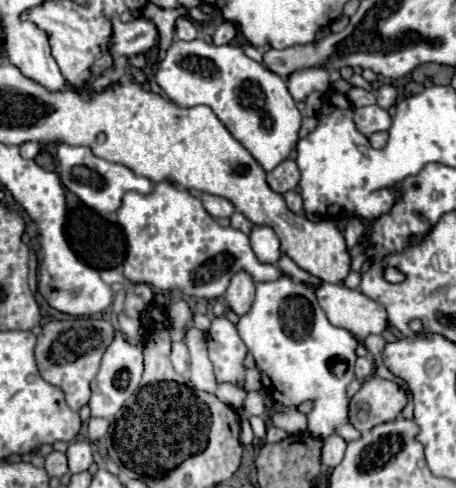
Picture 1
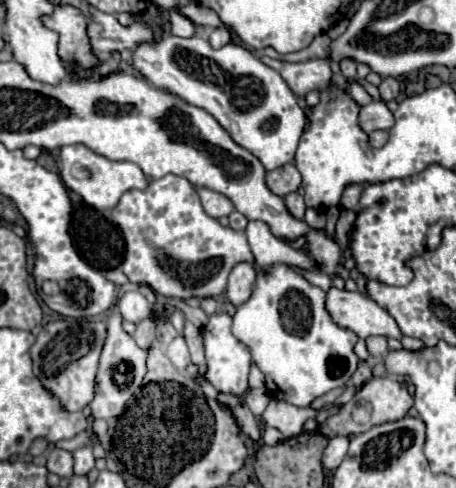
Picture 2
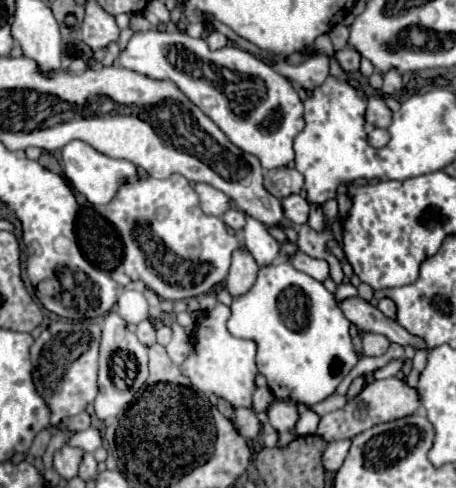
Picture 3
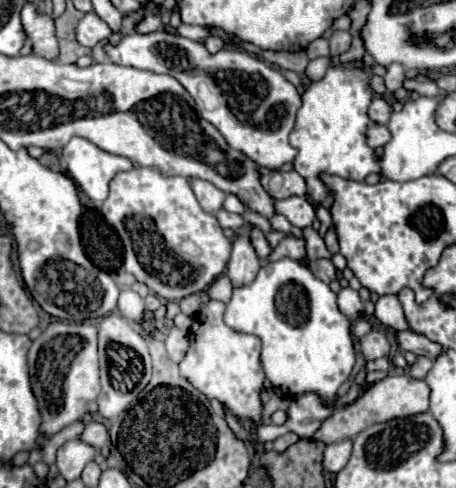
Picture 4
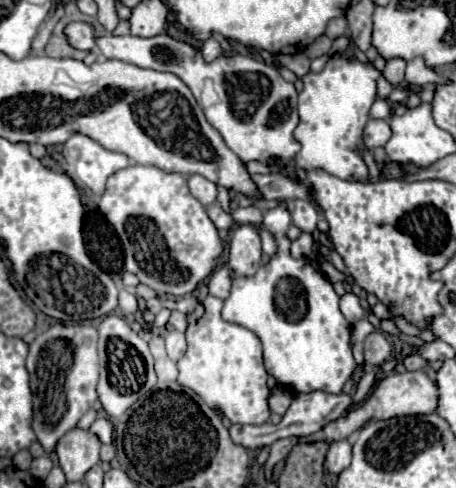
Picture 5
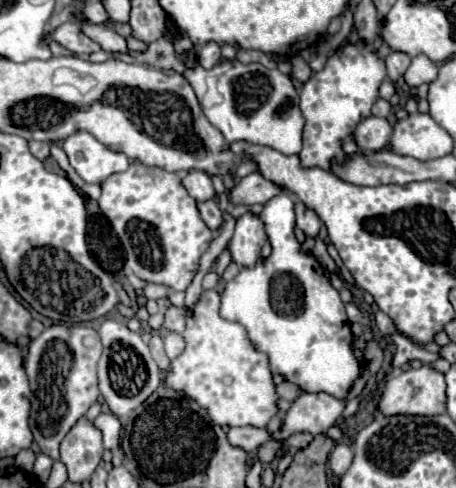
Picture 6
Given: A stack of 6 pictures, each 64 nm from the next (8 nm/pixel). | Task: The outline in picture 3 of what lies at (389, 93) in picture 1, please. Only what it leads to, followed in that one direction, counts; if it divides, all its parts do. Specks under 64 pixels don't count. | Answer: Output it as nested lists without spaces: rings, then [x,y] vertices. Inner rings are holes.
[[[392,68],[384,74],[384,86],[382,86],[382,92],[384,94],[394,94],[398,90],[402,90],[402,74],[398,68]]]

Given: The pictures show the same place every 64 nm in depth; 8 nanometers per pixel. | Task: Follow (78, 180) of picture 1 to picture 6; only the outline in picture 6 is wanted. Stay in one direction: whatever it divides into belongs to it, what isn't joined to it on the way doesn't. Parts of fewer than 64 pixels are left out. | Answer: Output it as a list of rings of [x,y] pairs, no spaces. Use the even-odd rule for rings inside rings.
[[[74,132],[64,140],[62,148],[68,154],[72,168],[88,184],[104,182],[110,174],[122,172],[130,164],[128,156],[106,148],[90,132]]]

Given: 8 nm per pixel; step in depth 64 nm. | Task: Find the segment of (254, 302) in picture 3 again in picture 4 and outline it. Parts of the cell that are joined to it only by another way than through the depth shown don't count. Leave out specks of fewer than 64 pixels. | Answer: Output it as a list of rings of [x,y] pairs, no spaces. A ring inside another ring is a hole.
[[[282,258],[268,262],[260,268],[252,284],[236,286],[226,306],[224,322],[234,330],[256,334],[262,340],[260,358],[266,378],[282,396],[318,392],[322,398],[331,398],[356,362],[350,322],[338,310],[336,294],[302,260]]]

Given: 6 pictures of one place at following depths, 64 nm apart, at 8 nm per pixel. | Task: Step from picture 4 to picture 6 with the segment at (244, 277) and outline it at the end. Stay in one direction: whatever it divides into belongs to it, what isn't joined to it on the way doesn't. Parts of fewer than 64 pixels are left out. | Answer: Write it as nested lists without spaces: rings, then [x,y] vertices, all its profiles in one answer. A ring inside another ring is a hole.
[[[246,212],[236,220],[236,230],[230,240],[232,260],[242,266],[252,266],[260,258],[260,250],[266,244],[266,228],[256,212]]]

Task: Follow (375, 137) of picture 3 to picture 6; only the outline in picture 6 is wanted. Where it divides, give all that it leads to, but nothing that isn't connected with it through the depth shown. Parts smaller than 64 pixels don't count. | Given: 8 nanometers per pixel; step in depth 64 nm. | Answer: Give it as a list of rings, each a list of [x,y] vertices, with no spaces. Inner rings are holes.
[[[378,116],[364,118],[352,132],[352,140],[364,152],[384,148],[390,136],[392,136],[392,124],[386,118],[378,118]]]

